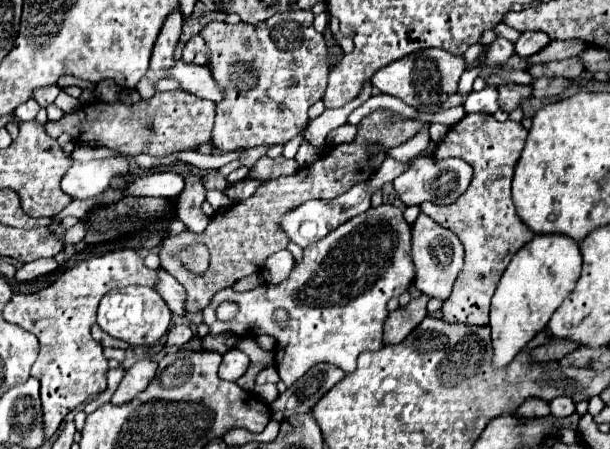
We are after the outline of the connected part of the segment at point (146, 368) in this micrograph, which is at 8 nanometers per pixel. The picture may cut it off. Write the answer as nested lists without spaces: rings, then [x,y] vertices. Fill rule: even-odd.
[[[141,359],[137,361],[121,379],[117,391],[111,397],[113,405],[123,405],[127,401],[133,401],[155,377],[157,371],[157,363],[151,359]]]

